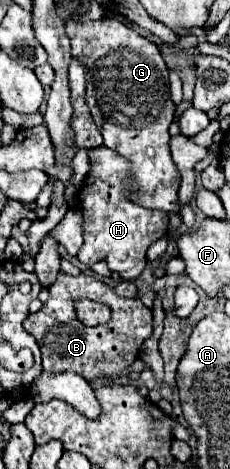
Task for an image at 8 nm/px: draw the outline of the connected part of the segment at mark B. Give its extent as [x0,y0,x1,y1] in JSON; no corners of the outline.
[23,274,153,382]

